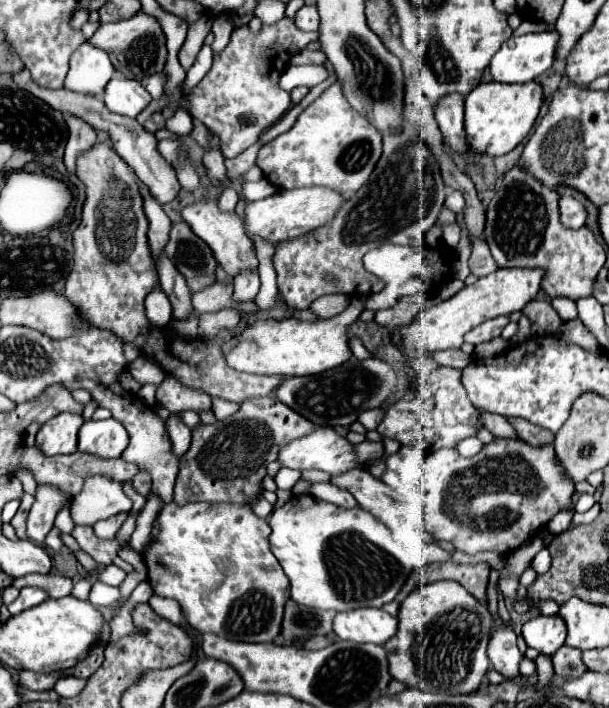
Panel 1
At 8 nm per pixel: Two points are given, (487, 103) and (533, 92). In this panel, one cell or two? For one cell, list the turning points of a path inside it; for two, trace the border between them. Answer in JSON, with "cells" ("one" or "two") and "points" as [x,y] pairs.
{"cells":"one","points":[[500,106]]}

